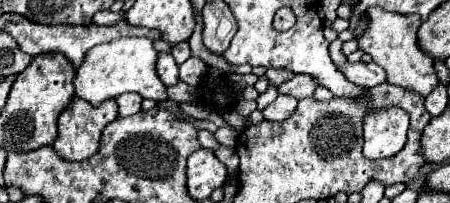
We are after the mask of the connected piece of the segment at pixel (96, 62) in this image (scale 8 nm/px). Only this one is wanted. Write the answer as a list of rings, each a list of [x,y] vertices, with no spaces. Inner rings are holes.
[[[122,37],[104,45],[96,45],[86,53],[84,63],[78,67],[74,89],[76,95],[92,105],[100,105],[106,99],[114,99],[122,93],[138,93],[144,99],[168,101],[166,87],[156,75],[158,51],[148,37]]]

